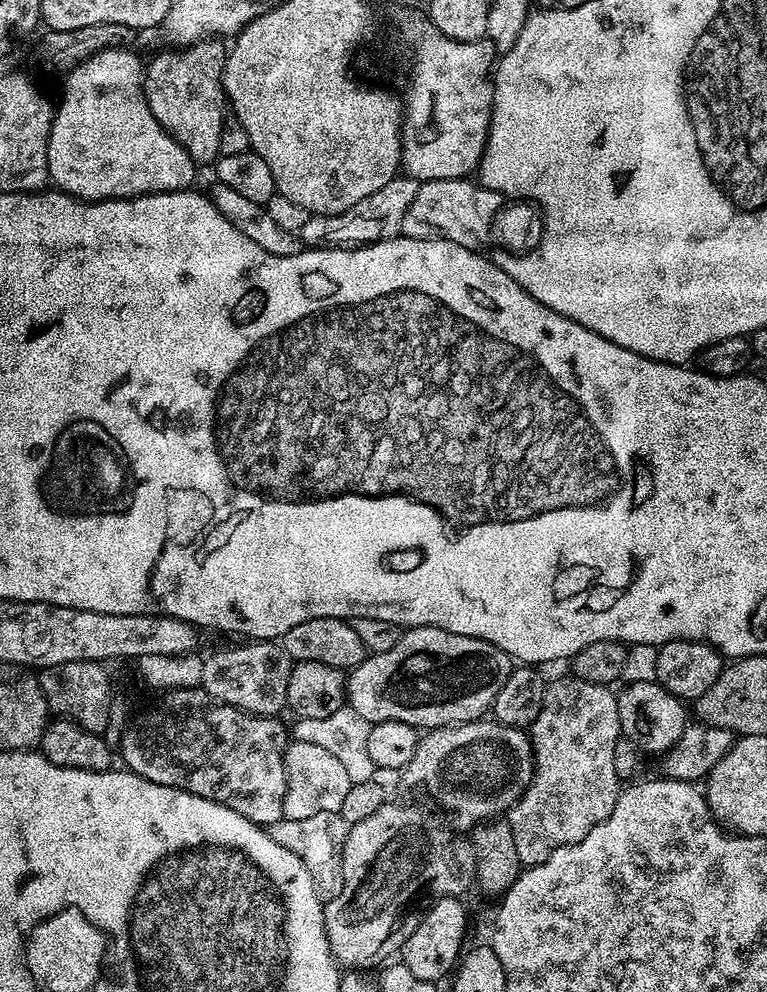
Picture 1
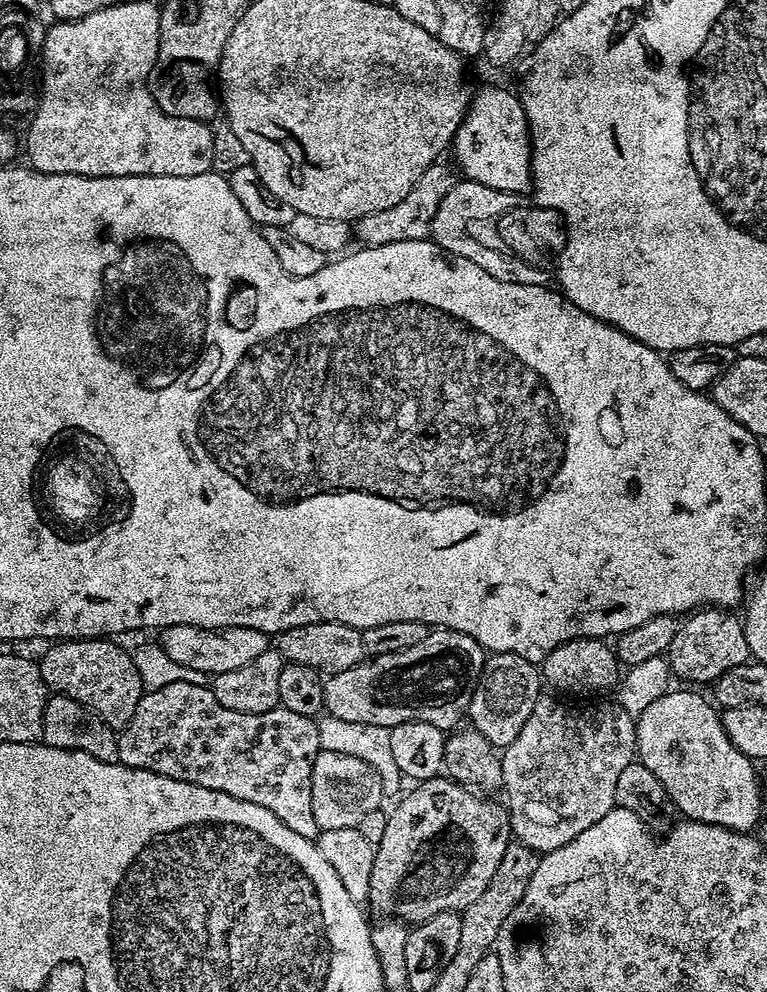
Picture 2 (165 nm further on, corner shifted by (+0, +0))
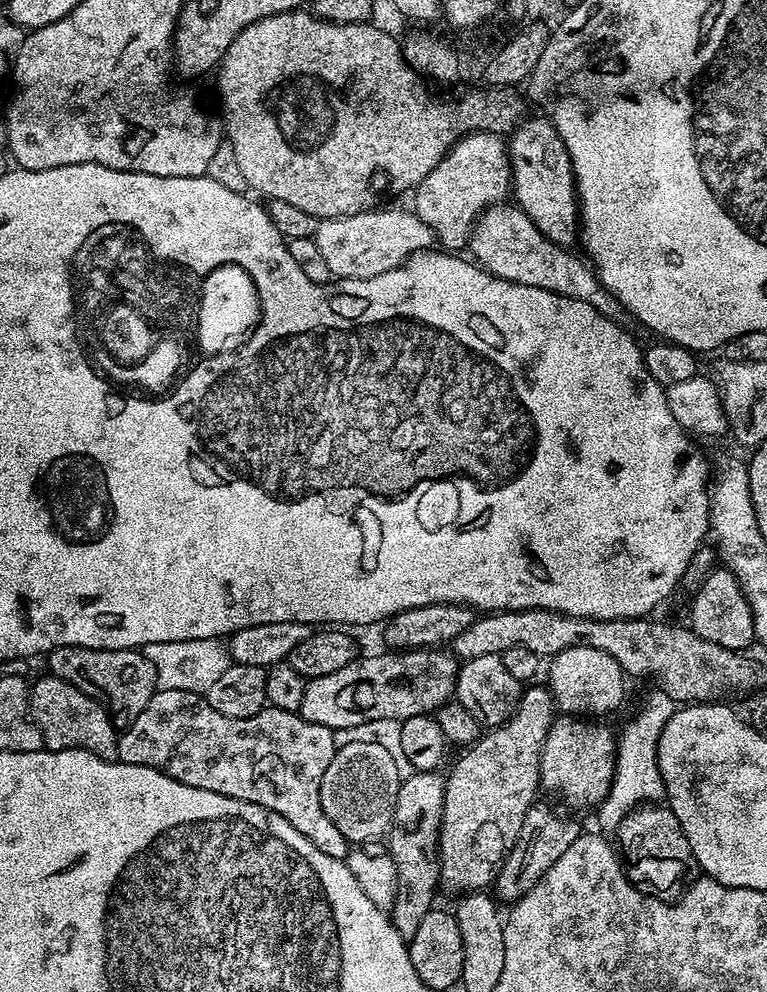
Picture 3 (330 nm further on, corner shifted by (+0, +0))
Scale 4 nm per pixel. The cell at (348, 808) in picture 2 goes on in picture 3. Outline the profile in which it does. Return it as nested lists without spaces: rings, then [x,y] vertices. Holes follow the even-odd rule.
[[[350,742],[337,748],[330,766],[326,766],[322,774],[320,805],[326,818],[342,830],[349,842],[364,846],[367,840],[387,837],[393,827],[401,779],[394,758],[390,758],[390,750],[374,746],[374,742]]]

